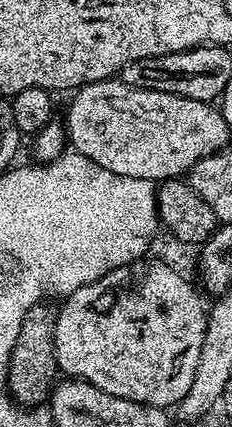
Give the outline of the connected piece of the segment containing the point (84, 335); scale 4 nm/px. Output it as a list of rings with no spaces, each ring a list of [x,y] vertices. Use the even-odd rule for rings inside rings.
[[[133,261],[113,271],[105,270],[101,279],[85,282],[59,304],[54,329],[57,368],[65,376],[83,379],[114,397],[151,407],[172,409],[186,397],[198,369],[208,317],[206,307],[196,296],[197,288],[164,263]]]

